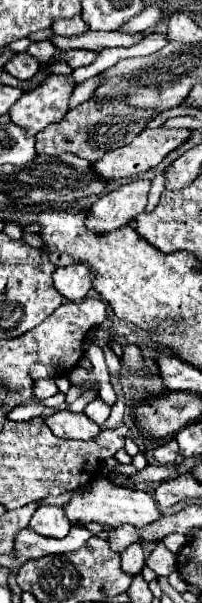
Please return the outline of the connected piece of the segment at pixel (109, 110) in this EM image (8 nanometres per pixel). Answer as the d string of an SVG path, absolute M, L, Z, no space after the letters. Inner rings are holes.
M86 100L78 104L74 110L66 114L66 118L58 124L52 124L36 134L36 152L38 154L64 154L72 152L80 158L96 162L114 148L122 148L130 144L156 114L152 110L142 110L130 106L126 100Z

